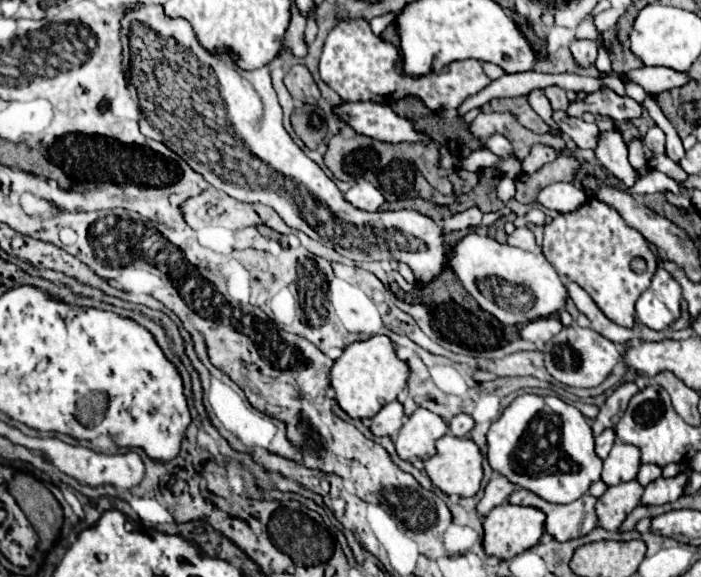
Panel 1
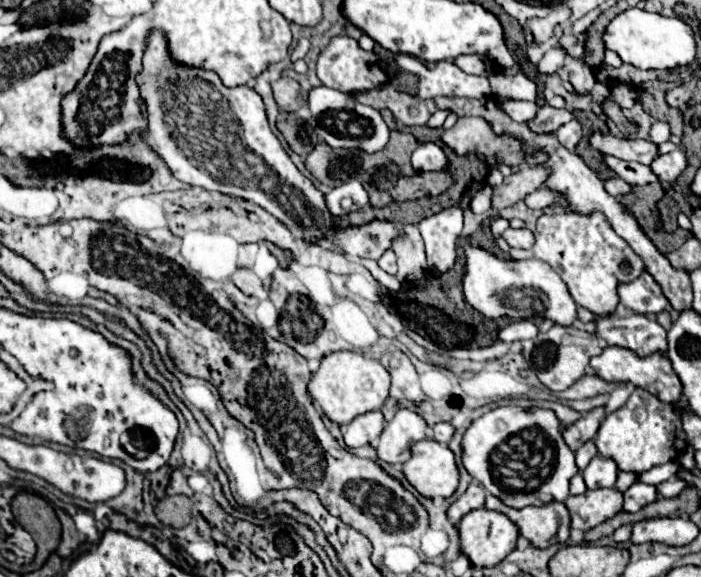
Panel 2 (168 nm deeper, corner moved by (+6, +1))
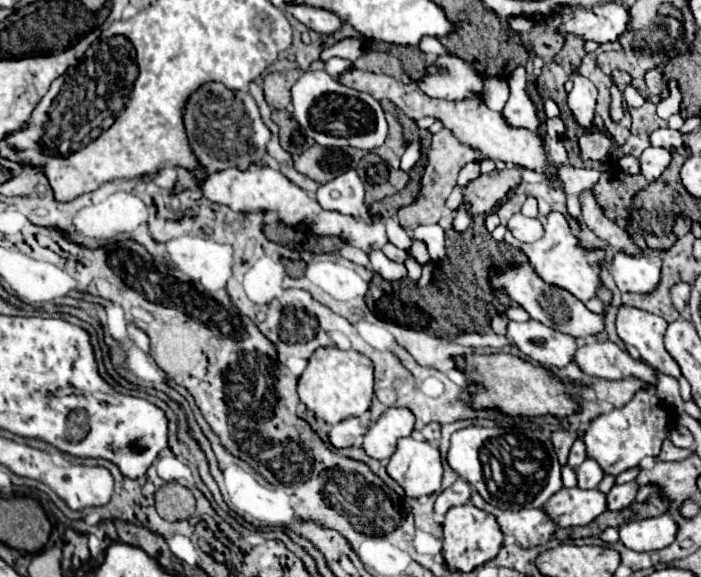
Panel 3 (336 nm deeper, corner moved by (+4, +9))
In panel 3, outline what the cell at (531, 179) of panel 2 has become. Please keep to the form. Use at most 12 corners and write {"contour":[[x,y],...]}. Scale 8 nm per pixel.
{"contour":[[496,170],[462,186],[470,214],[490,214],[520,182],[520,172]]}

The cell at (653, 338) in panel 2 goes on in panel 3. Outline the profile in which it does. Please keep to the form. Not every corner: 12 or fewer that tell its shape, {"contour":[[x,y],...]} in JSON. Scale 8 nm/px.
{"contour":[[618,308],[616,330],[658,372],[682,372],[664,348],[668,324],[650,312]]}

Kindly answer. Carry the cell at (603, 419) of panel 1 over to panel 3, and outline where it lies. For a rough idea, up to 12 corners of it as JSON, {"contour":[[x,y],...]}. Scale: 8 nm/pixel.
{"contour":[[566,430],[552,434],[558,462],[566,466],[570,446],[582,432],[568,434]]}

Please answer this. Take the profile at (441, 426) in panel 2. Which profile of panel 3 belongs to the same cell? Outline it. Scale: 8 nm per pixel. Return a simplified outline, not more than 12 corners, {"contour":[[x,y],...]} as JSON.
{"contour":[[436,422],[424,426],[424,440],[436,444],[440,440],[440,424]]}

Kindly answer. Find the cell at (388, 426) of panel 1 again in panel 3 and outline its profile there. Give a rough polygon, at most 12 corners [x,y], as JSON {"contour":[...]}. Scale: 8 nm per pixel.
{"contour":[[358,418],[342,420],[328,430],[336,449],[361,446],[366,428]]}

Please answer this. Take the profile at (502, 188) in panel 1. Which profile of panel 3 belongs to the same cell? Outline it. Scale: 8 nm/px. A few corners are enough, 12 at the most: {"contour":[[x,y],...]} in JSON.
{"contour":[[464,206],[452,222],[452,230],[464,232],[470,224],[470,214]]}

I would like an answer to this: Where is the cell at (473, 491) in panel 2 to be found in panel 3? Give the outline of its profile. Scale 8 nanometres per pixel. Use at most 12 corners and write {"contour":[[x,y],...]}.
{"contour":[[456,480],[442,490],[434,502],[440,522],[452,506],[470,502],[472,486]]}

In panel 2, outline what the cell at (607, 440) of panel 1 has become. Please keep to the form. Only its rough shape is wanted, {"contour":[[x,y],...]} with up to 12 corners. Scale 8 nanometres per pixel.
{"contour":[[594,440],[576,450],[576,464],[584,470],[598,452]]}

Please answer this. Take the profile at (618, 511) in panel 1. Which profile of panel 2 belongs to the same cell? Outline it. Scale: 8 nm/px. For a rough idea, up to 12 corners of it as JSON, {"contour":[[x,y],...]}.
{"contour":[[598,488],[564,504],[586,532],[622,510],[624,494]]}

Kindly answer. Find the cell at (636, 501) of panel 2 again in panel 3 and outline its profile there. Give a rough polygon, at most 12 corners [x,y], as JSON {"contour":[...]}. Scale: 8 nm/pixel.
{"contour":[[636,482],[614,486],[606,494],[608,510],[628,508],[638,492]]}

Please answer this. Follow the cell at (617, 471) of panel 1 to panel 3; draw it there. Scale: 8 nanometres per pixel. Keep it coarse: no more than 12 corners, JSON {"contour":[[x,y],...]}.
{"contour":[[594,460],[576,468],[578,488],[596,488],[604,478]]}

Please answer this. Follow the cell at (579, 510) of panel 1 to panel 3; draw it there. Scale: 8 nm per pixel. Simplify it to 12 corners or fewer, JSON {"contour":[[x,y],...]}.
{"contour":[[478,492],[476,508],[496,516],[502,534],[522,548],[548,544],[556,524],[542,508],[518,512],[486,504]]}

